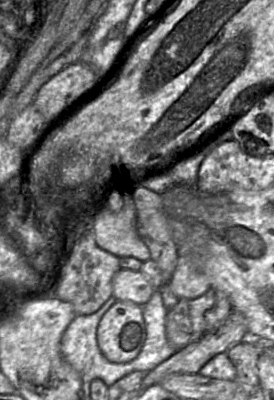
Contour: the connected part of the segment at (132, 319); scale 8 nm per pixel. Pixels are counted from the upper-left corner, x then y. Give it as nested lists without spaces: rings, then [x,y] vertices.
[[[117,301],[102,316],[96,332],[97,344],[113,363],[127,363],[140,353],[146,338],[142,306]]]

